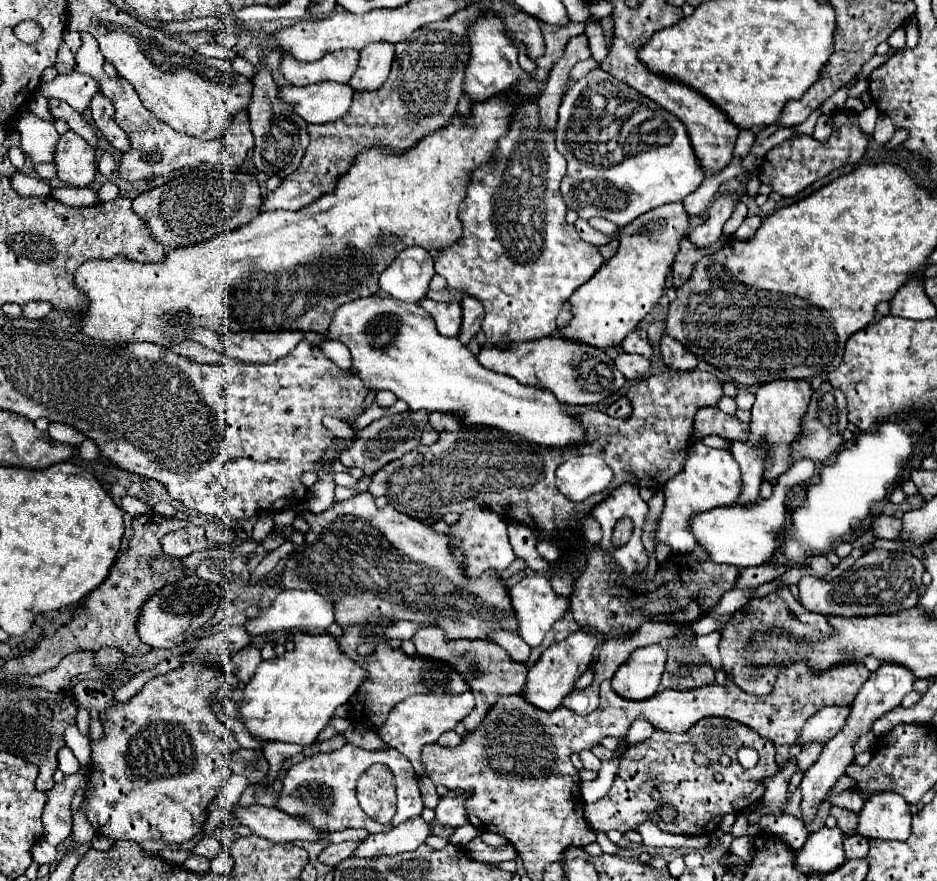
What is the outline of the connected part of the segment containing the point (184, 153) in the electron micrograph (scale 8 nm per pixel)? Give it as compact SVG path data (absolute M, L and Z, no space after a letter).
M82 33L82 47L76 55L76 65L74 69L78 73L90 75L98 81L100 93L104 93L108 99L112 99L114 109L116 109L116 121L118 125L128 133L130 137L130 145L132 151L122 155L122 165L120 165L120 175L126 181L138 181L144 177L154 177L154 175L168 175L174 169L184 169L184 167L196 167L200 163L242 163L246 159L248 149L254 147L254 135L250 133L250 121L248 121L248 111L242 109L242 113L238 113L238 117L234 117L234 121L230 121L226 135L214 139L214 141L202 141L196 137L190 137L188 133L178 133L174 129L170 129L164 121L158 121L158 117L154 117L154 113L150 113L140 97L136 95L136 89L122 77L110 79L102 65L104 65L104 57L98 49L98 43L94 37L90 37L88 33Z

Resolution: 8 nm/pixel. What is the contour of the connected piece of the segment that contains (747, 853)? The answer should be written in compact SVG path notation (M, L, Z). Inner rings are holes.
M736 837L730 847L728 847L728 853L734 853L738 857L744 857L744 861L752 861L752 855L754 855L754 847L752 847L752 837Z

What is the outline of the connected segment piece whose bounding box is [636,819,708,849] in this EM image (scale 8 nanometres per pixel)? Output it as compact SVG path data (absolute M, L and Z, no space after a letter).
M648 819L636 829L644 837L644 845L650 847L694 847L702 849L708 843L708 837L686 837L686 835L670 835L658 829L658 821Z

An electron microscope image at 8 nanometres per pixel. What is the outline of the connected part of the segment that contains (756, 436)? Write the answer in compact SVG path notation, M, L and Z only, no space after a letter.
M776 379L762 383L756 391L756 403L752 407L752 421L750 421L750 445L760 445L766 441L768 457L772 463L766 463L764 477L774 483L776 477L788 471L790 465L790 443L800 433L800 419L806 413L808 401L812 395L810 379Z

